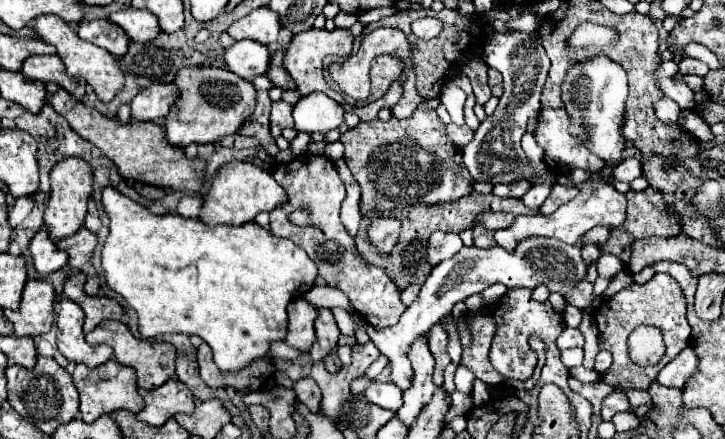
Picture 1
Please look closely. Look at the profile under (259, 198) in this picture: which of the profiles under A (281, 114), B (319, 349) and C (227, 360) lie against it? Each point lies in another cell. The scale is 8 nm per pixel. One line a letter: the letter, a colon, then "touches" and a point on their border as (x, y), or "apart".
A: apart
B: apart
C: touches (224, 223)

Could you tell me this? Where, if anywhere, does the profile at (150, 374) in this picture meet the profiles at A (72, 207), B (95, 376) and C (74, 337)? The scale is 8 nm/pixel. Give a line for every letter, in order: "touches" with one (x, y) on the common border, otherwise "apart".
A: apart
B: touches (130, 366)
C: touches (99, 344)

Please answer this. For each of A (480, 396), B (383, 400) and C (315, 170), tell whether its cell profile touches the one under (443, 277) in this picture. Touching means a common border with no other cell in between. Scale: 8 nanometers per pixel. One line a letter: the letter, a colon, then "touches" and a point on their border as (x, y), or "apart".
A: apart
B: touches (397, 385)
C: touches (387, 326)

